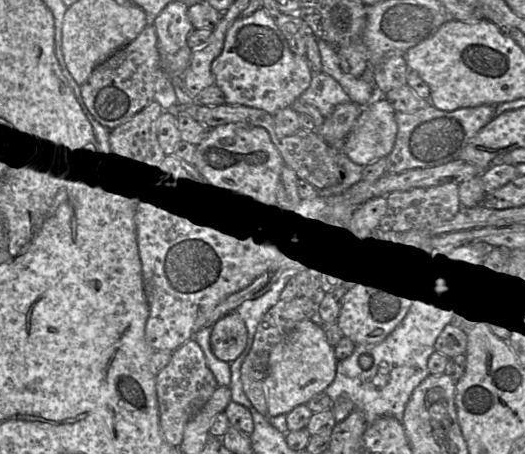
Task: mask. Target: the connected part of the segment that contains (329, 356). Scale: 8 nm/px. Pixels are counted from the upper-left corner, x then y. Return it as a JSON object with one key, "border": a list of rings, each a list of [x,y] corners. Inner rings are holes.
{"border":[[[304,319],[296,323],[269,354],[268,373],[264,380],[268,416],[288,414],[325,391],[335,379],[337,363],[334,347],[327,341],[322,322],[318,324]]]}

